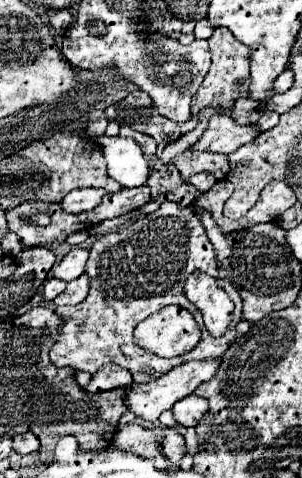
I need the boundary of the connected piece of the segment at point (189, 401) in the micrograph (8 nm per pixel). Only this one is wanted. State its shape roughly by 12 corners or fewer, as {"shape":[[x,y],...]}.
{"shape":[[185,396],[173,406],[181,426],[197,426],[207,412],[207,400]]}

